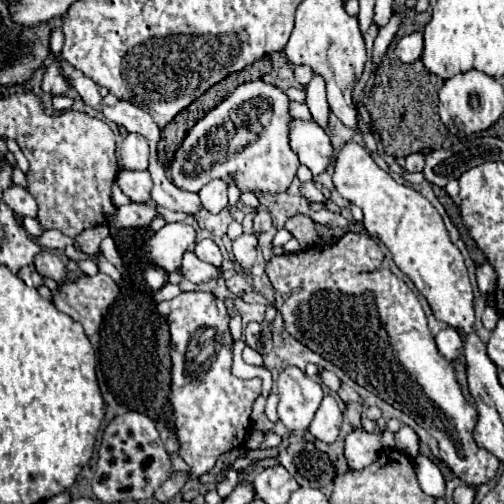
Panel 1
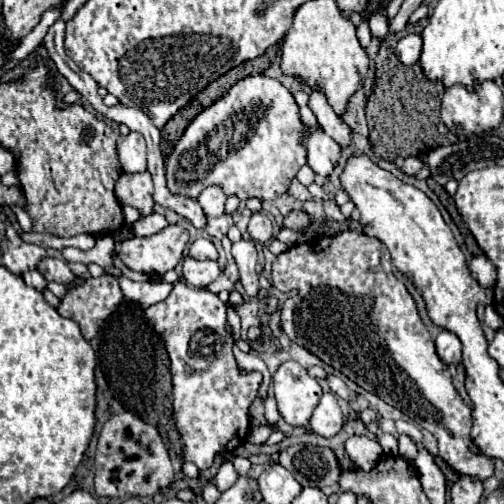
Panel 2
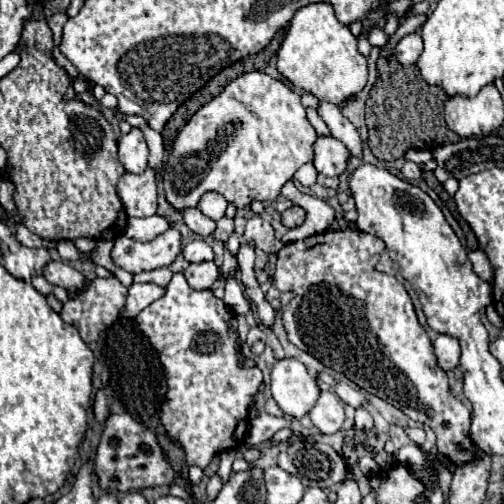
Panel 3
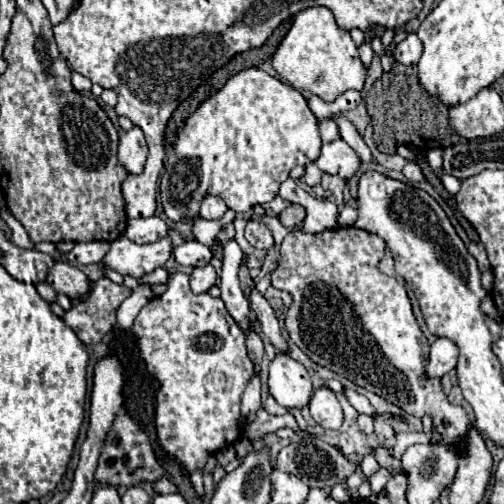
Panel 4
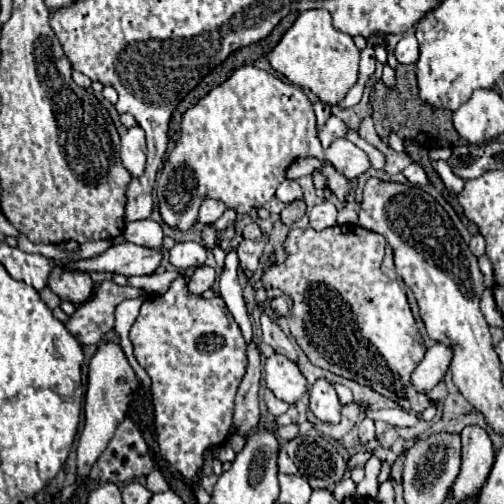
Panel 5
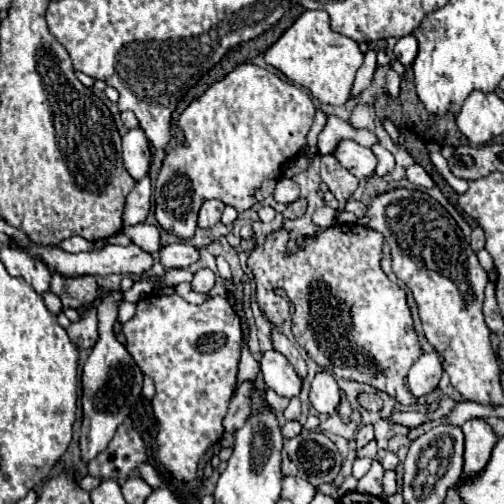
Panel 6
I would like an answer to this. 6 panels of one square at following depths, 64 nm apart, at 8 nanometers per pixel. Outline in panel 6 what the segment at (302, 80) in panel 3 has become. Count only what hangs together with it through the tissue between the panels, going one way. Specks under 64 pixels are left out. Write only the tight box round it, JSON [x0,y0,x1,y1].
[264,10,364,106]

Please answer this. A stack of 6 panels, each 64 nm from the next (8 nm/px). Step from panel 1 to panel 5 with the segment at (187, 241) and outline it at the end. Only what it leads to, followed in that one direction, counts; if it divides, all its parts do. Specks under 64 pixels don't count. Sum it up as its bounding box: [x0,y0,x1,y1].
[68,242,162,276]

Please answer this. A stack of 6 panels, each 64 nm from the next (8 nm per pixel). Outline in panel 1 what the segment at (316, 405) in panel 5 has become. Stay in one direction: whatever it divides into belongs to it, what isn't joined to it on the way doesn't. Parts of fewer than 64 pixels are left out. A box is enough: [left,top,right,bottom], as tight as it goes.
[310,396,342,444]

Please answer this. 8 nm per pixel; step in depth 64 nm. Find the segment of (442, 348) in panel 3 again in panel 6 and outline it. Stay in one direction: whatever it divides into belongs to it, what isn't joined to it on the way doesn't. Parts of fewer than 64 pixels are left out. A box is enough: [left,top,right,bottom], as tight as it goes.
[408,350,444,398]

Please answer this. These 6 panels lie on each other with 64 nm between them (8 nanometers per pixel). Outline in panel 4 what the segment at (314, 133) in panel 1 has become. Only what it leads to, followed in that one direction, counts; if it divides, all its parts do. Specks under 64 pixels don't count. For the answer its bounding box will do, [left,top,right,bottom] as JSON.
[316,138,360,178]

